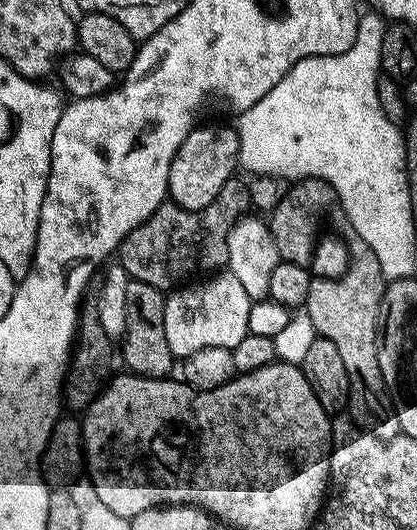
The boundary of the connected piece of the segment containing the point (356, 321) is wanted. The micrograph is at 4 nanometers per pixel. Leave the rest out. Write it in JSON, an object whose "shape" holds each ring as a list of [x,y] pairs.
{"shape":[[[319,178],[302,179],[294,182],[268,216],[269,231],[277,238],[277,248],[282,260],[287,263],[308,264],[313,258],[314,244],[319,239],[317,218],[322,215],[331,226],[337,227],[340,236],[349,249],[349,268],[341,279],[314,278],[307,293],[303,311],[308,315],[318,336],[332,341],[343,365],[347,368],[349,382],[348,414],[353,414],[358,428],[364,429],[379,439],[390,440],[401,430],[395,418],[393,400],[385,388],[383,373],[379,369],[377,356],[377,318],[387,282],[375,249],[355,233],[345,210],[337,204],[337,194],[329,182]]]}

